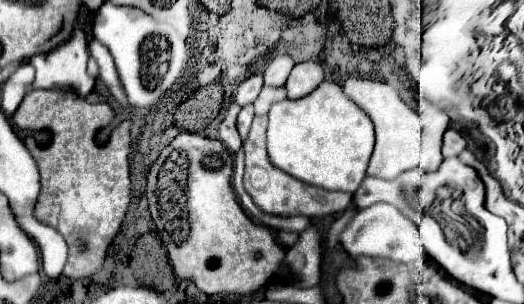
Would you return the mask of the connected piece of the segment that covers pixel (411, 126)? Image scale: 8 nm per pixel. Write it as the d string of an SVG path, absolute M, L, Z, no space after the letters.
M346 79L344 93L372 119L376 127L376 147L370 157L370 165L366 175L380 179L396 179L400 173L422 167L424 171L436 171L442 163L442 151L422 151L420 149L420 115L410 109L400 97L398 91L384 81L372 79Z

